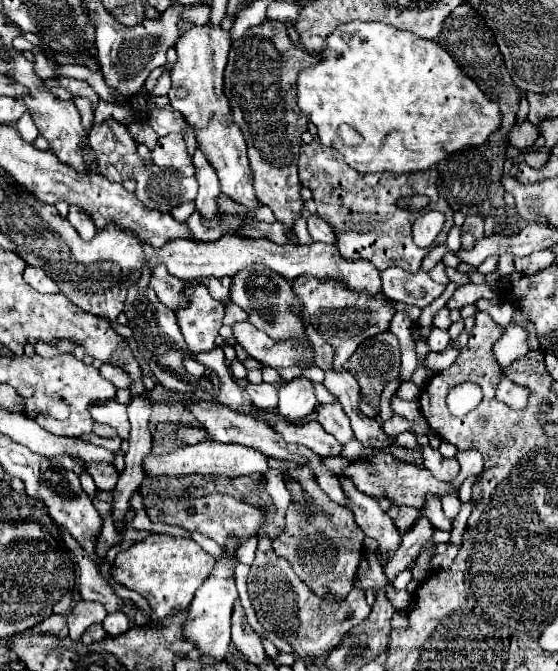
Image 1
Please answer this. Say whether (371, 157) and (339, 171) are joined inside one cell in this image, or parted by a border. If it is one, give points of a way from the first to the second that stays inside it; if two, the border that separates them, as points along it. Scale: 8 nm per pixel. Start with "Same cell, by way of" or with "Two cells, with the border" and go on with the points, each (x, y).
Two cells, with the border (317, 136), (324, 145), (334, 148), (339, 154), (342, 154), (345, 162), (350, 167), (363, 174), (379, 172), (410, 174), (436, 167)

